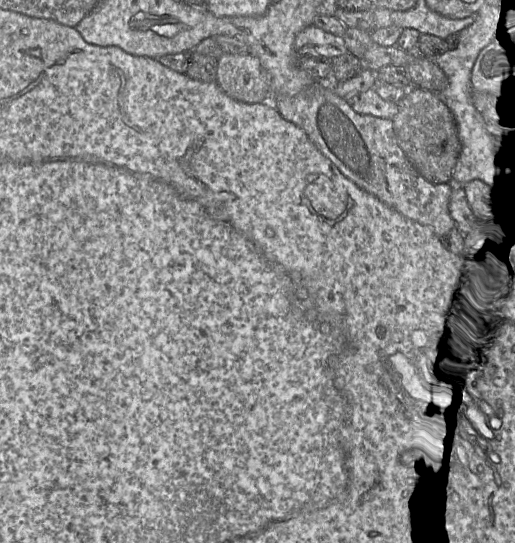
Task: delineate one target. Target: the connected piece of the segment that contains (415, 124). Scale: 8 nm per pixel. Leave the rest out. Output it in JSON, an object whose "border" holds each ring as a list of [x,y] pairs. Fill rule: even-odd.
{"border":[[[409,87],[397,103],[397,108],[397,114],[393,118],[393,129],[407,159],[427,181],[433,184],[452,182],[452,172],[462,146],[455,118],[438,92]]]}

